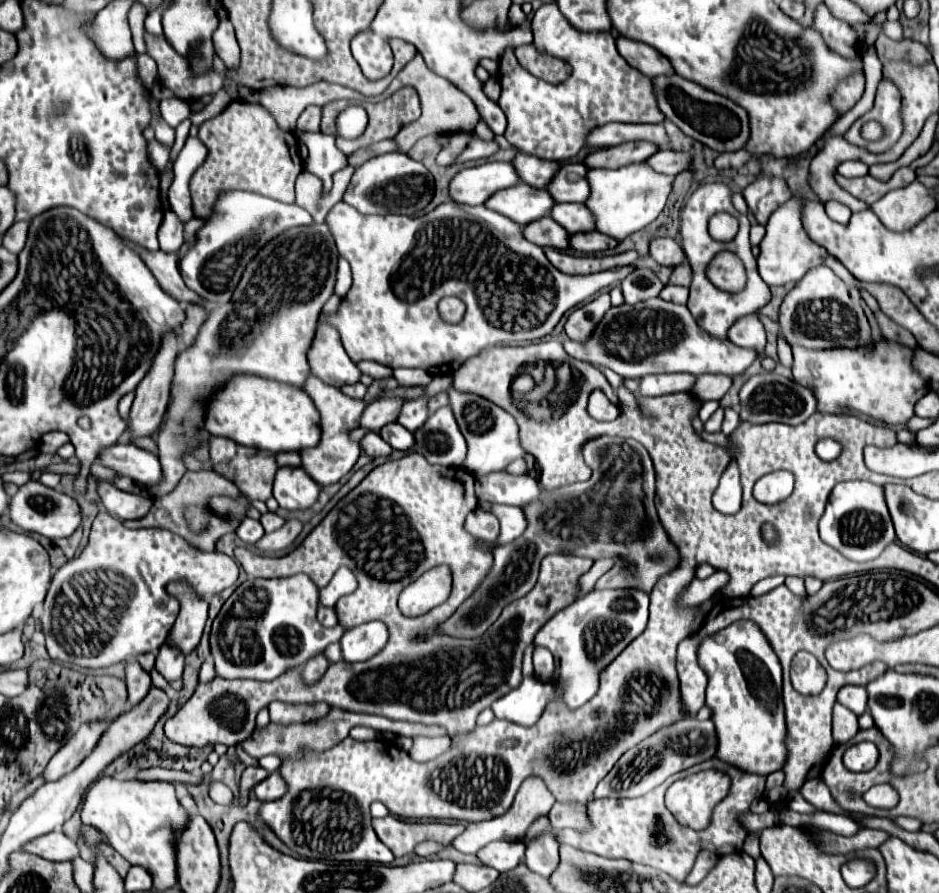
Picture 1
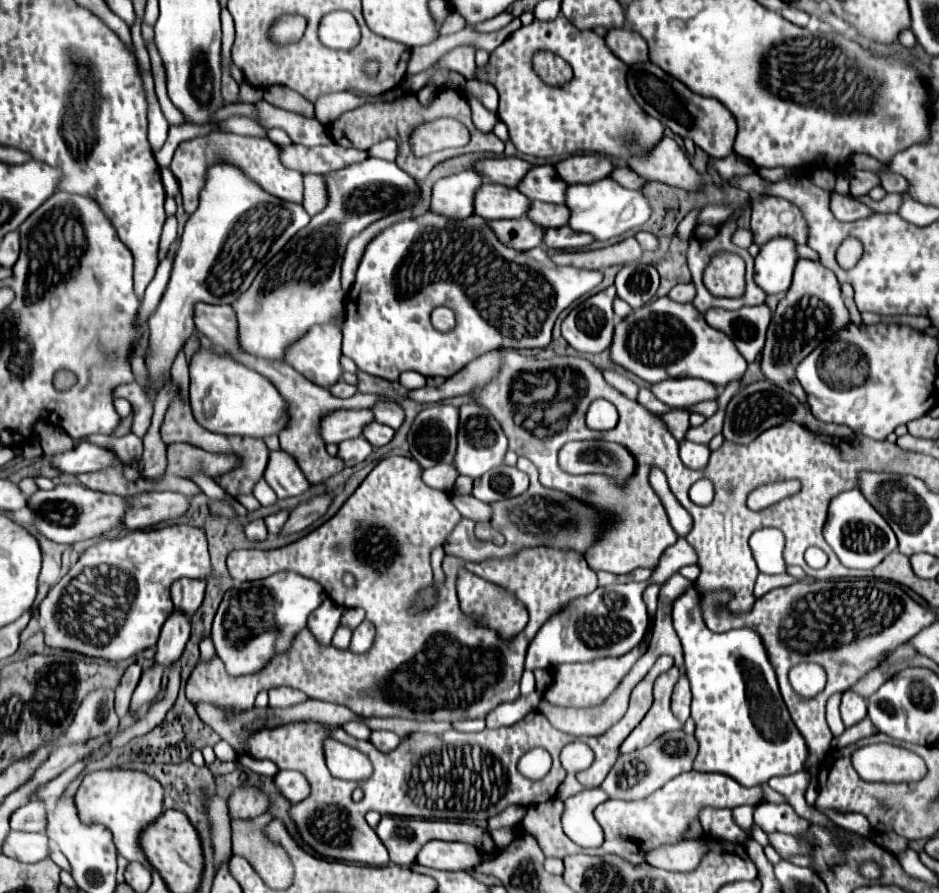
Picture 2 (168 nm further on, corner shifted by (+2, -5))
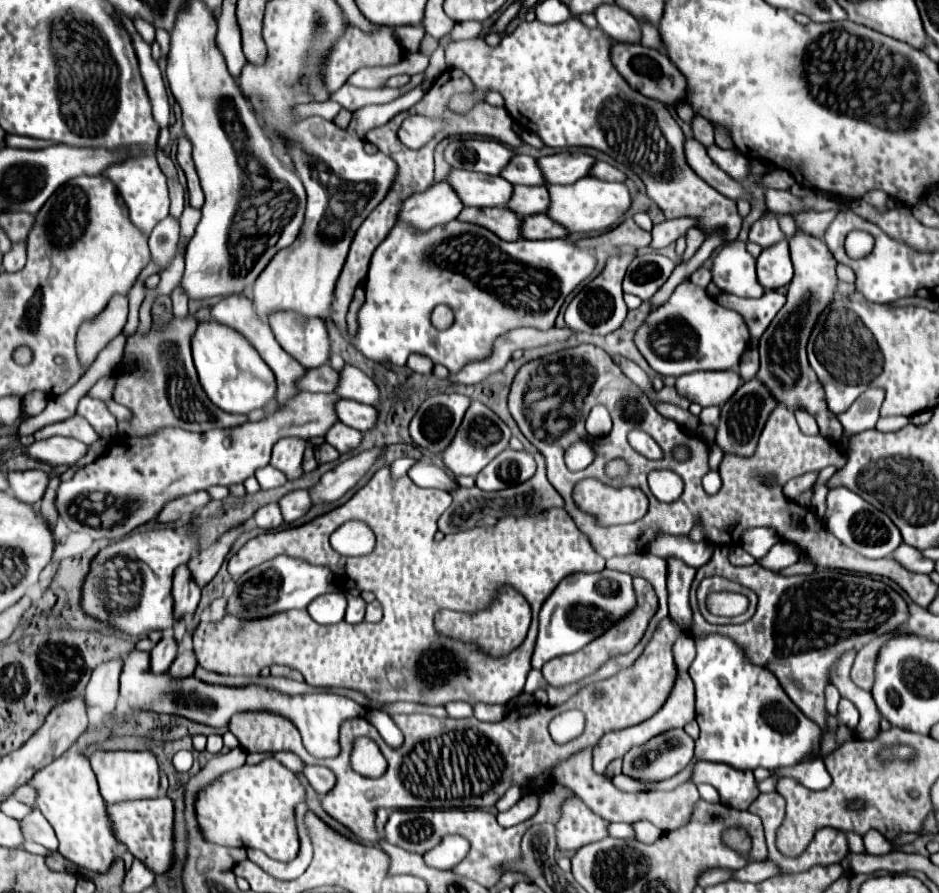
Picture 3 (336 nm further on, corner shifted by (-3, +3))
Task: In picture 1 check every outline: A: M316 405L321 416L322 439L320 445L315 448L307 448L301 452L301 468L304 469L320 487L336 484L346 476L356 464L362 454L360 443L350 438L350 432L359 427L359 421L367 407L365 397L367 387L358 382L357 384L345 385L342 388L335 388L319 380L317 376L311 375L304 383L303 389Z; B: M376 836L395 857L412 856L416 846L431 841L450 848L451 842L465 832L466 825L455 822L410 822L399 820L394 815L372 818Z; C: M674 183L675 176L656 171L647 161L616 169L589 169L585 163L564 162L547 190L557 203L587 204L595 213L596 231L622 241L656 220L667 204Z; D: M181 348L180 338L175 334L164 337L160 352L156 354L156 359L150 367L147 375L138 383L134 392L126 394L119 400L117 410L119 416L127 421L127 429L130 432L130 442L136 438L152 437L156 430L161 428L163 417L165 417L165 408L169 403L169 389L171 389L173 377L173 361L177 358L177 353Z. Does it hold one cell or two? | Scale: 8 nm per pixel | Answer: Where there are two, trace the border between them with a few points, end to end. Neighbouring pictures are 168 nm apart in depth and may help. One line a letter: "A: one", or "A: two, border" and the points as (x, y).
A: two, border (338, 389), (349, 397), (364, 401)
B: one
C: two, border (589, 169), (586, 178), (590, 194), (585, 202)
D: two, border (134, 392), (130, 406), (127, 420)

